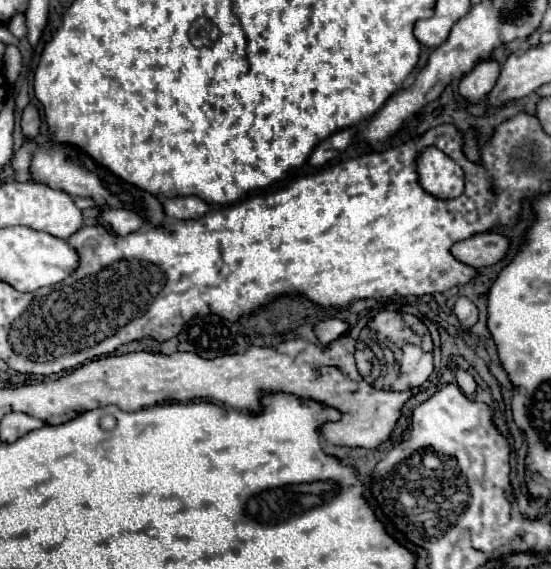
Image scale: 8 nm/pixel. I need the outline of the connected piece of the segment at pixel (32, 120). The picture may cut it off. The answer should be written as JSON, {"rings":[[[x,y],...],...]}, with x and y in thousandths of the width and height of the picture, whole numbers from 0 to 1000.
{"rings":[[[51,183],[44,190],[44,200],[40,200],[40,232],[47,239],[65,239],[73,232],[73,214],[76,214],[76,207],[73,207],[69,190]]]}

